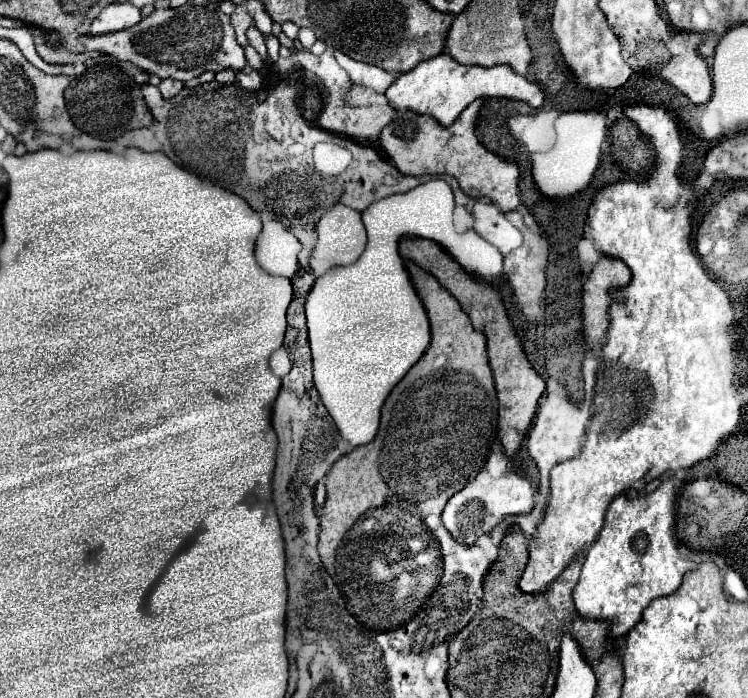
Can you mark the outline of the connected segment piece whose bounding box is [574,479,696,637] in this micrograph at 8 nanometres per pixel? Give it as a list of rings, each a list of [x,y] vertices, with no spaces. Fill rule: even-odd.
[[[668,479],[668,483],[660,483],[660,487],[650,495],[616,497],[606,511],[606,523],[594,545],[588,549],[586,559],[582,563],[580,581],[576,583],[574,589],[574,601],[578,613],[584,619],[608,623],[612,637],[624,637],[640,621],[642,611],[650,605],[652,599],[672,595],[680,587],[682,575],[690,569],[696,569],[694,563],[688,563],[686,559],[680,557],[678,541],[674,537],[676,523],[674,509],[676,509],[676,487],[674,481]]]

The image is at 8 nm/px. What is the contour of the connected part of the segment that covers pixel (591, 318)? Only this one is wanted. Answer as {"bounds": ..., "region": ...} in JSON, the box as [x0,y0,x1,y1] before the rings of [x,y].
{"bounds":[584,257,630,345],"region":[[[600,257],[584,287],[584,339],[588,345],[602,341],[608,331],[608,305],[610,287],[626,287],[630,281],[630,269],[620,259]]]}

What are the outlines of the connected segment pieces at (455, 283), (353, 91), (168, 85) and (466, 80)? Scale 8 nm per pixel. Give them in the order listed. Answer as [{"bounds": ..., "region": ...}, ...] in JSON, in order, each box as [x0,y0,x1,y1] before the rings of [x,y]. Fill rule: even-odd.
[{"bounds":[400,237,546,457],"region":[[[416,237],[414,239],[404,239],[400,243],[400,253],[402,253],[402,257],[412,259],[416,265],[420,265],[428,273],[432,273],[438,279],[438,283],[458,299],[464,313],[472,319],[472,325],[486,335],[488,359],[490,359],[490,367],[492,367],[492,373],[494,373],[498,405],[502,405],[502,447],[504,447],[504,453],[508,457],[512,457],[520,449],[520,445],[522,445],[522,441],[528,433],[528,427],[530,427],[530,423],[536,415],[538,399],[542,397],[542,393],[546,389],[546,383],[542,381],[542,377],[528,363],[528,359],[522,351],[520,339],[518,339],[518,335],[516,335],[516,331],[514,331],[514,327],[512,327],[512,323],[510,323],[510,319],[504,311],[504,305],[502,305],[498,293],[488,283],[482,283],[482,281],[474,279],[472,275],[468,275],[434,241],[416,239]]]},{"bounds":[344,83,374,107],"region":[[[352,83],[350,89],[348,89],[348,93],[346,93],[346,97],[344,97],[344,101],[346,101],[346,105],[352,105],[352,107],[354,105],[368,105],[368,99],[370,99],[372,93],[374,91],[370,87]]]},{"bounds":[158,79,184,99],"region":[[[164,79],[158,85],[158,89],[160,89],[160,93],[162,93],[164,99],[172,99],[176,93],[182,91],[182,87],[184,87],[184,83],[182,81],[174,81],[174,79]]]},{"bounds":[384,53,544,127],"region":[[[446,53],[418,63],[412,71],[400,75],[384,93],[394,109],[408,109],[420,115],[430,115],[442,127],[454,123],[454,119],[476,99],[486,97],[506,97],[516,101],[526,101],[530,107],[540,107],[544,103],[544,93],[536,83],[530,83],[526,77],[516,75],[508,65],[494,67],[468,67]]]}]

